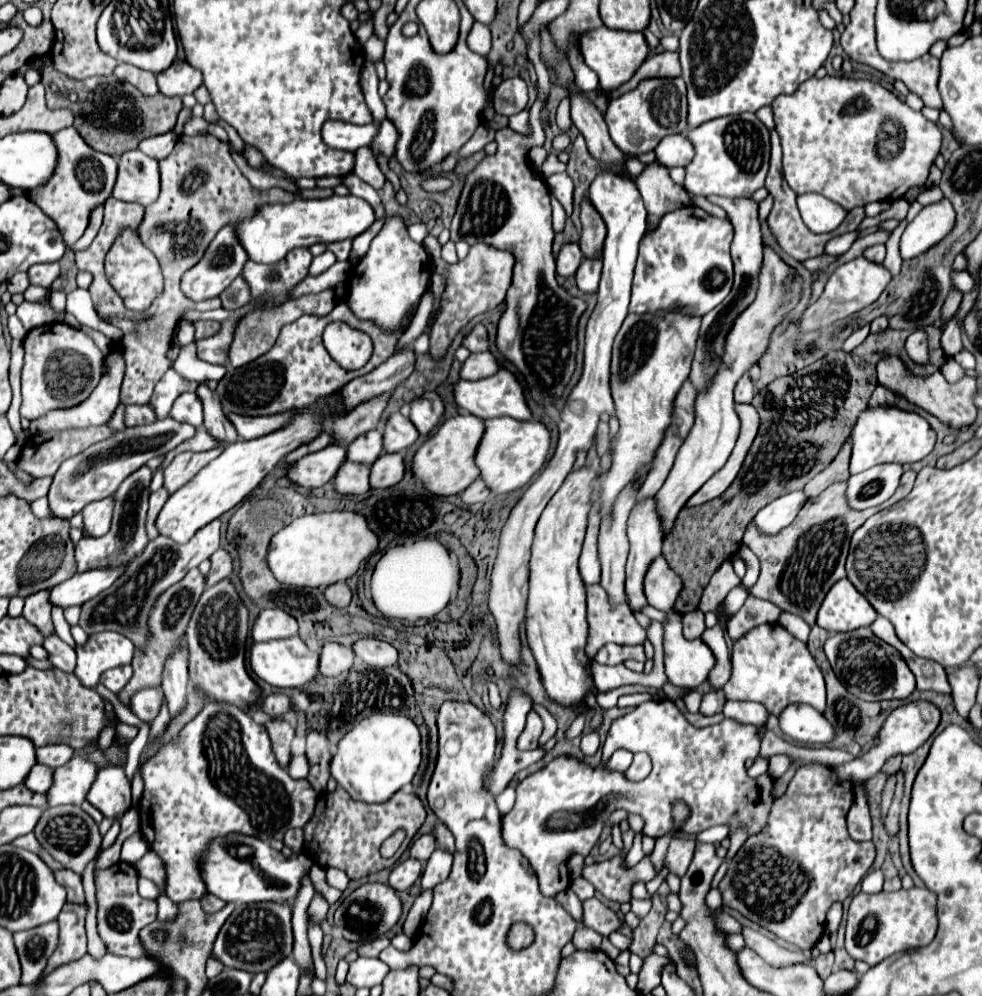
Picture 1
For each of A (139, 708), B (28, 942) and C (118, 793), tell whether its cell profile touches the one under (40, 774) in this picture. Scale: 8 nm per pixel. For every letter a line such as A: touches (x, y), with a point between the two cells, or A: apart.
A: apart
B: apart
C: apart

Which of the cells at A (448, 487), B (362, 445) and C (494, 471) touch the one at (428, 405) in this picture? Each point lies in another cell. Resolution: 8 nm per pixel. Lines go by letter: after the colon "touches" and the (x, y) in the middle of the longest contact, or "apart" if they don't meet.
A: touches (436, 428)
B: apart
C: apart

